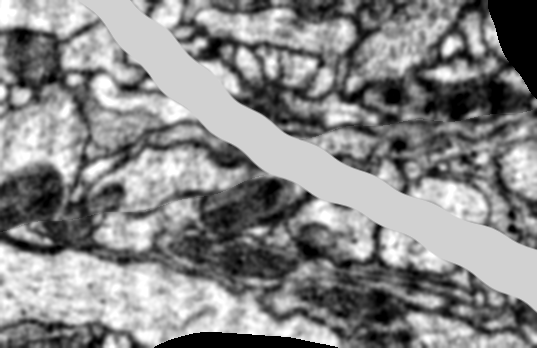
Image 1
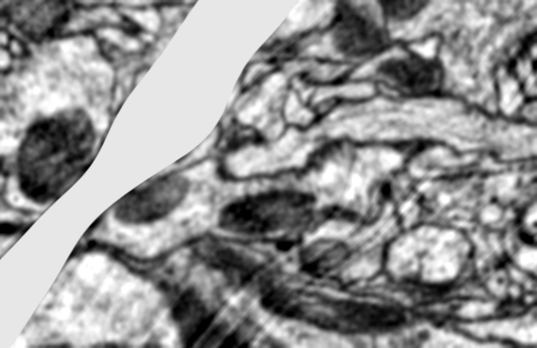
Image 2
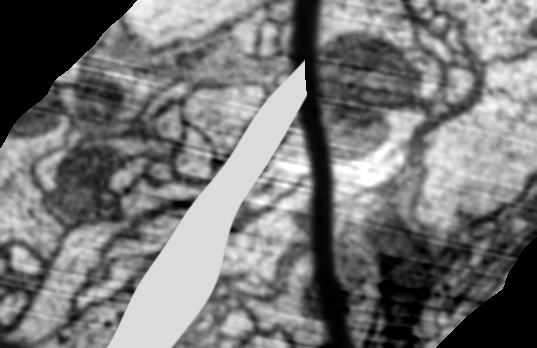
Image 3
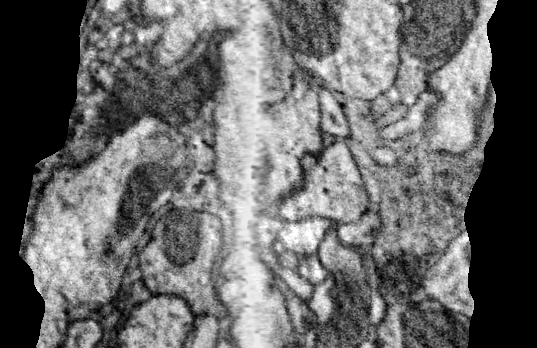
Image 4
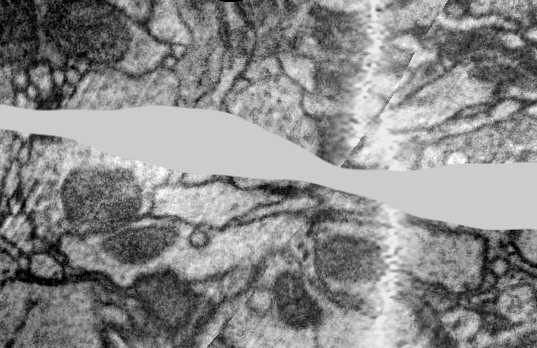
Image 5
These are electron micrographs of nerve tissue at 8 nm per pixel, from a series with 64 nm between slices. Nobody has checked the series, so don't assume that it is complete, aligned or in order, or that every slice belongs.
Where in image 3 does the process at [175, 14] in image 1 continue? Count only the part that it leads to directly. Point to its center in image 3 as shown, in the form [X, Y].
[243, 31]

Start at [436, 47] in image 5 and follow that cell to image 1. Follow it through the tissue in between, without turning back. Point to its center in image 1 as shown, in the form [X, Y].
[299, 70]

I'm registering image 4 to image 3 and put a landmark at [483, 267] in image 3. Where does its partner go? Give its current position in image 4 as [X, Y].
[91, 40]

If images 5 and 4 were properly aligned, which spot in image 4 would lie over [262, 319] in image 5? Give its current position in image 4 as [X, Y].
[145, 145]

